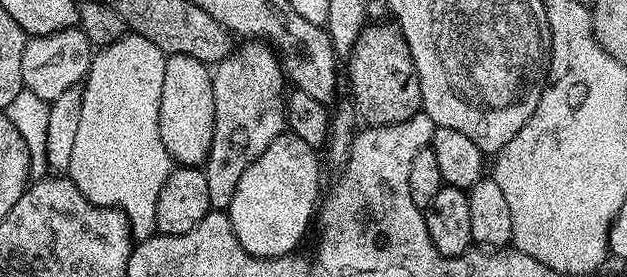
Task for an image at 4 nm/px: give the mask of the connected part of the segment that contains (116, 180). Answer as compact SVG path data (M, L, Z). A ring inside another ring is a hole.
M126 34L115 42L98 47L93 53L89 73L85 76L81 97L83 111L79 117L79 131L75 134L75 146L71 149L69 179L79 186L83 198L100 208L117 208L129 219L134 241L140 242L157 232L155 206L159 202L159 190L167 182L175 163L163 146L159 130L160 98L163 93L165 53L147 42L147 38Z

